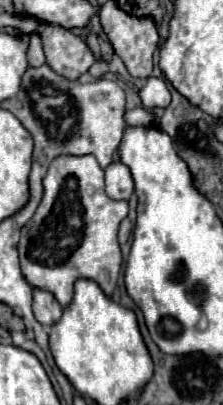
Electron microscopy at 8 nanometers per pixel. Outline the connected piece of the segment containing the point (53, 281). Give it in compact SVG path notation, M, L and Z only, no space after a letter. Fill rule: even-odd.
M59 156L49 166L49 172L43 180L43 198L33 214L33 218L21 228L21 240L19 240L19 260L21 260L21 272L29 286L37 290L47 290L55 296L55 300L67 308L73 302L73 284L79 278L87 278L99 284L99 288L111 296L121 270L121 248L117 242L117 228L119 222L127 216L129 206L127 202L111 200L105 194L105 176L103 168L97 164L93 156Z

